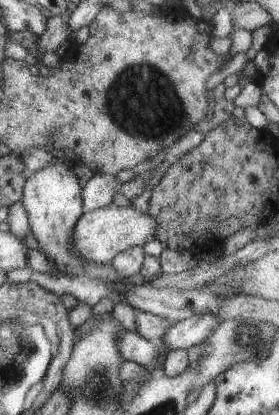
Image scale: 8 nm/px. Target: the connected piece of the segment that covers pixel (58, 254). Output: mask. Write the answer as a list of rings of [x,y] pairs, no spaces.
[[[59,160],[52,161],[37,171],[27,172],[20,201],[26,209],[30,231],[44,252],[46,259],[51,260],[55,269],[58,269],[65,276],[87,276],[94,280],[101,280],[105,284],[113,284],[114,281],[125,279],[119,277],[114,280],[111,276],[111,269],[105,267],[105,264],[88,262],[72,252],[73,226],[84,212],[80,189],[75,174],[65,166],[64,162]]]

